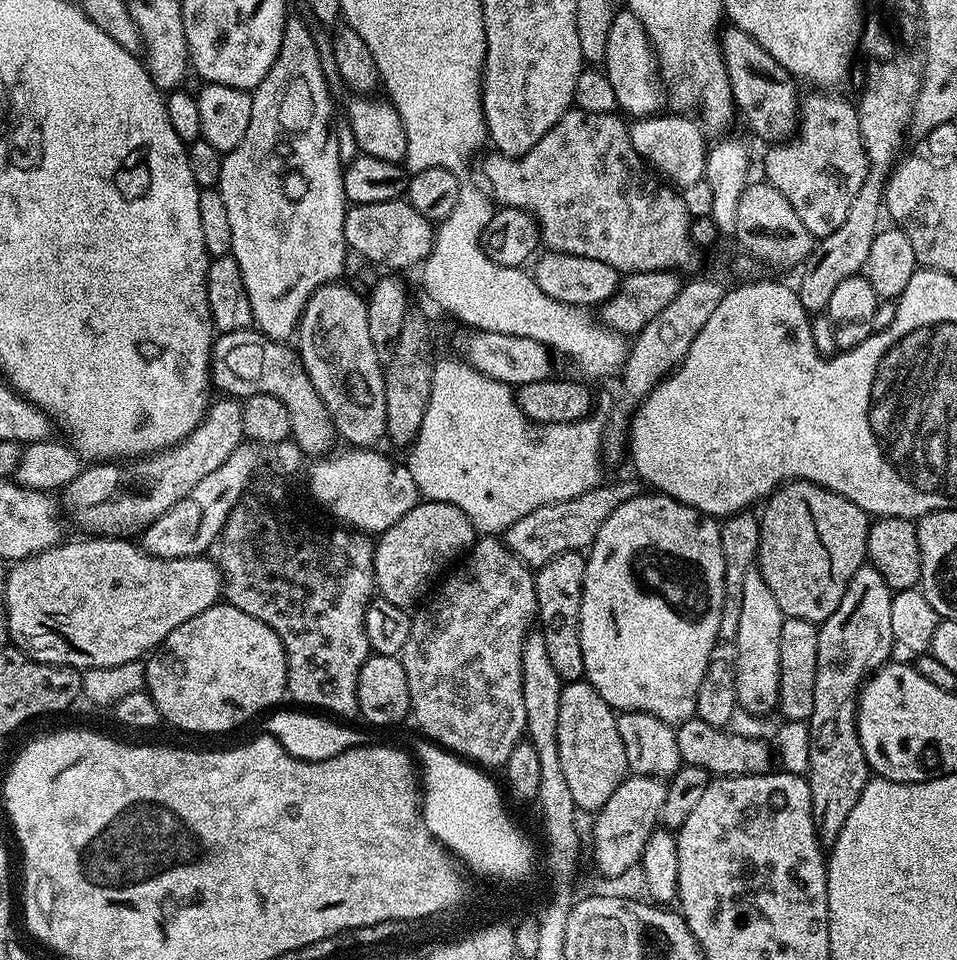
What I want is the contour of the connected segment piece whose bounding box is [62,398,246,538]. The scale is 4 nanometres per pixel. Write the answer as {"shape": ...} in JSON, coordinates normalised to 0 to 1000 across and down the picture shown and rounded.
{"shape":[[[247,415],[226,416],[218,420],[217,430],[207,445],[181,467],[135,478],[129,485],[121,481],[100,481],[85,490],[65,509],[65,529],[70,541],[74,545],[76,542],[88,553],[85,555],[96,560],[134,560],[139,557],[137,554],[149,555],[155,547],[169,540],[178,527],[190,523],[215,494],[228,490],[257,458],[253,444],[254,420]]]}

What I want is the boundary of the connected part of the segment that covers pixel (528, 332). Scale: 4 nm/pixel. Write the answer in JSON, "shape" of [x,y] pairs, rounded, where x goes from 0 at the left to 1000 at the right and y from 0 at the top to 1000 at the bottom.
{"shape":[[[489,190],[482,191],[481,209],[464,229],[459,230],[451,247],[451,263],[443,270],[438,280],[439,292],[443,295],[443,304],[464,325],[469,325],[476,333],[489,338],[490,343],[503,346],[519,346],[520,348],[537,348],[541,352],[558,352],[558,356],[566,356],[582,372],[595,371],[602,382],[601,391],[611,397],[631,396],[651,384],[656,372],[657,355],[649,347],[639,345],[628,338],[622,328],[619,329],[613,320],[604,317],[583,315],[583,310],[575,310],[575,306],[566,306],[562,302],[559,286],[548,279],[520,277],[508,265],[502,255],[502,245],[508,240],[516,220],[516,209],[505,195],[496,196]]]}

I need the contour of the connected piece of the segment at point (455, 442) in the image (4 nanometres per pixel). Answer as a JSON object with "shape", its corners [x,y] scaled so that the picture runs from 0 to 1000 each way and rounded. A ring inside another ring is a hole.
{"shape":[[[484,374],[464,375],[454,382],[449,419],[435,457],[425,468],[424,482],[433,506],[444,522],[469,524],[487,535],[502,556],[527,556],[541,540],[550,540],[562,527],[591,523],[612,515],[629,502],[627,483],[631,465],[632,434],[615,431],[600,440],[558,442],[539,422],[537,404],[486,379]]]}

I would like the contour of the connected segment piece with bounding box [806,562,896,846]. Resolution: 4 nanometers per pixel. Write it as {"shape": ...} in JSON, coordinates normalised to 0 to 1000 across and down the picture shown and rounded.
{"shape":[[[903,586],[888,602],[888,610],[884,610],[884,619],[880,619],[880,627],[876,627],[876,635],[867,640],[856,651],[855,660],[855,698],[851,706],[851,740],[842,751],[845,760],[845,798],[842,811],[846,819],[846,835],[851,848],[851,865],[858,880],[868,881],[880,869],[880,860],[884,860],[884,852],[888,852],[888,844],[892,844],[892,835],[901,827],[905,815],[909,810],[909,801],[905,794],[905,785],[901,785],[901,773],[894,759],[894,731],[900,716],[912,699],[923,696],[933,686],[934,656],[930,652],[930,627],[934,615],[922,602],[916,592],[910,586]]]}

